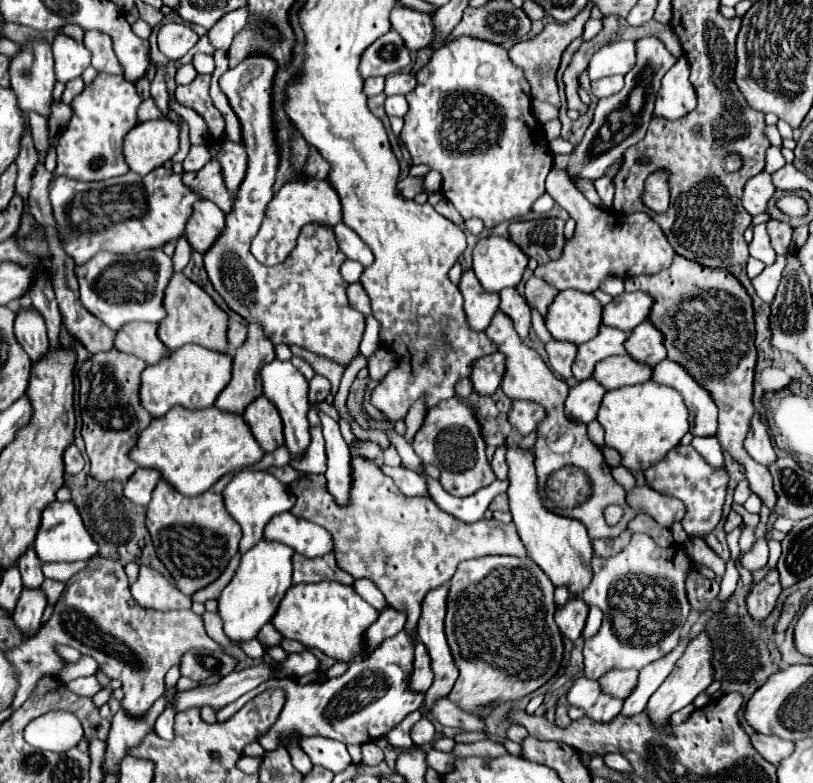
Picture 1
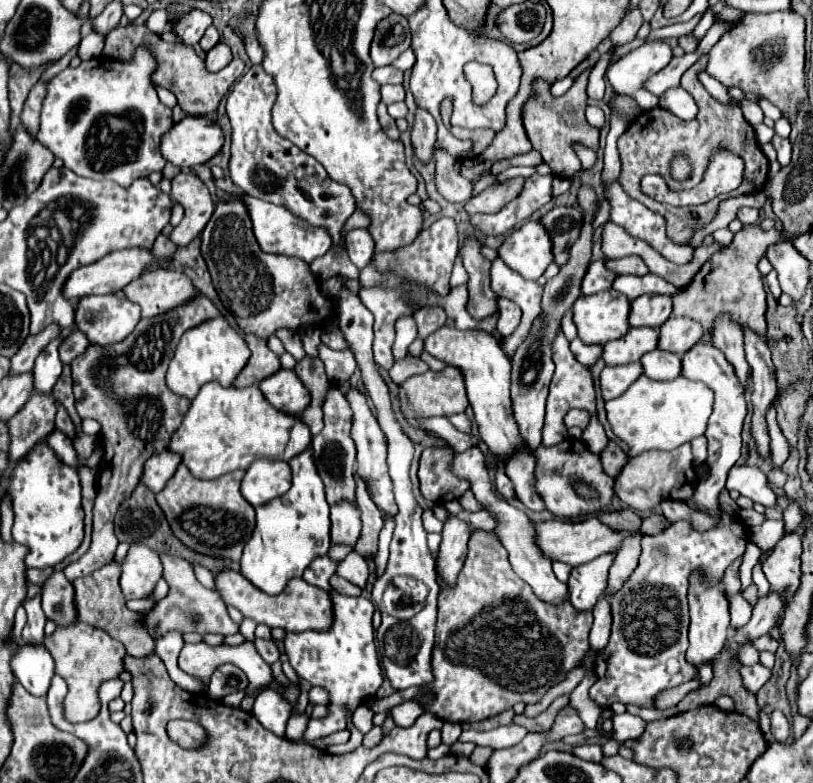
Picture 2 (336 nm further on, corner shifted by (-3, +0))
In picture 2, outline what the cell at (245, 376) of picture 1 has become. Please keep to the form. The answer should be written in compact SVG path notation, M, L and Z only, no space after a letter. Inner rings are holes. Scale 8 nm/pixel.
M245 335L245 341L251 349L251 359L243 367L243 371L237 375L237 379L233 383L235 387L249 387L281 369L279 357L267 347L265 339L259 339L255 335Z

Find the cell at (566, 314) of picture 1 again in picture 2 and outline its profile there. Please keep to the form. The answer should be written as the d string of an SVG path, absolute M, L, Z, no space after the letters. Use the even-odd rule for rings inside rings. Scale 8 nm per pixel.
M615 289L579 297L573 305L573 321L583 343L605 345L629 331L631 301Z

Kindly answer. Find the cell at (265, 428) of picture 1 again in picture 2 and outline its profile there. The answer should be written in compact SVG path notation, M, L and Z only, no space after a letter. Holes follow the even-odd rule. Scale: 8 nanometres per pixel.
M279 369L275 375L263 379L259 387L275 409L285 411L289 415L301 415L311 403L307 387L301 383L297 373L289 369Z

